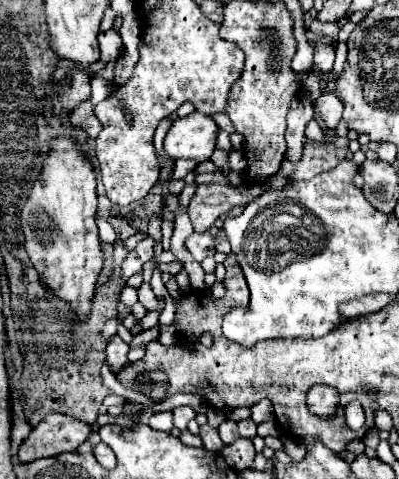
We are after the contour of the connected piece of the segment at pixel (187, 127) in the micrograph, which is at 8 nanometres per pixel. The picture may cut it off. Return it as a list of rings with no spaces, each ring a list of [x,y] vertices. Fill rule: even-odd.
[[[194,111],[192,115],[178,117],[172,123],[164,139],[164,151],[172,159],[208,161],[216,149],[216,135],[218,125],[214,119],[206,113]]]

